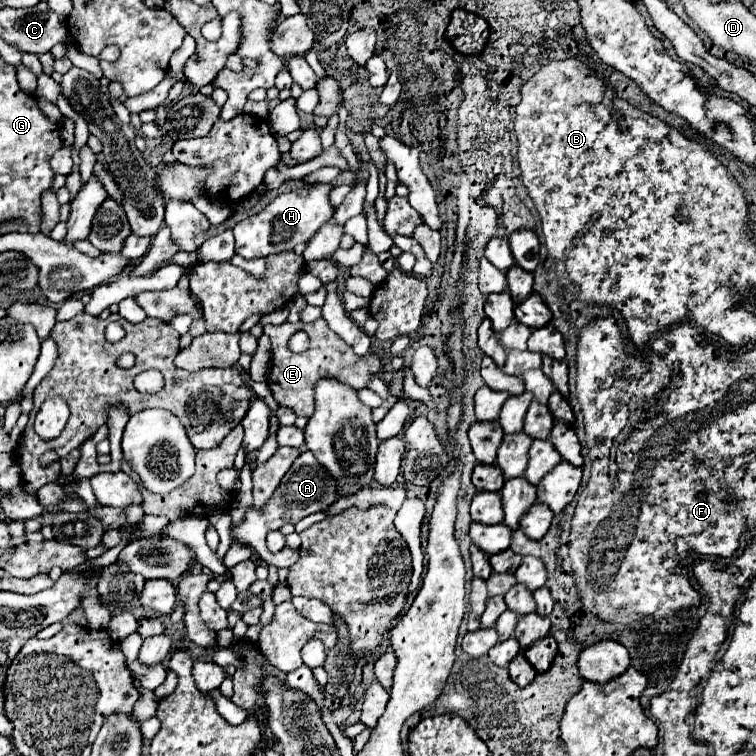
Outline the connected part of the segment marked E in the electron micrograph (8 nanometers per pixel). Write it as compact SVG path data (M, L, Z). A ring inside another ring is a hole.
M322 319L314 323L299 321L297 323L285 322L282 325L268 325L266 335L272 341L272 369L268 375L268 387L274 393L274 399L278 405L292 409L298 417L311 417L314 413L314 387L318 379L338 379L354 389L364 389L368 379L372 375L378 375L382 371L382 365L378 357L366 355L358 357L352 353L352 349L328 327L328 323ZM304 329L310 337L310 349L304 353L292 353L288 349L288 339L294 335L294 331Z

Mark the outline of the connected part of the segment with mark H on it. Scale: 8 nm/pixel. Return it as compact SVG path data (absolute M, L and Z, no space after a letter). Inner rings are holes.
M314 183L298 191L278 195L260 213L246 217L234 225L236 253L242 255L244 259L258 259L258 257L290 251L298 243L308 243L316 235L316 231L324 223L328 223L334 215L334 207L328 199L330 191L332 191L330 183Z

